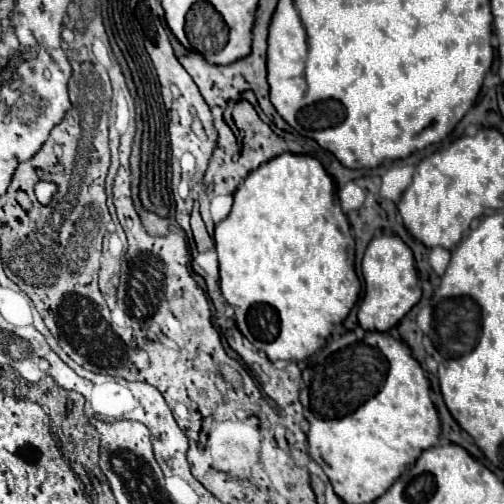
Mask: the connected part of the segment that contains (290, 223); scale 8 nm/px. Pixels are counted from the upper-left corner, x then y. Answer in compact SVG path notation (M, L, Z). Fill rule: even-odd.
M283 154L277 156L273 160L269 160L267 164L259 166L257 170L253 170L253 174L249 174L243 184L235 190L233 194L233 210L231 214L219 222L215 226L215 250L219 256L219 278L221 278L221 292L223 298L227 302L227 306L231 306L235 310L235 326L237 330L243 334L243 338L249 338L251 334L251 344L255 350L265 352L267 358L271 362L277 360L285 360L285 362L293 362L293 360L305 360L307 356L311 356L315 350L319 350L327 338L331 336L331 332L335 330L337 324L341 324L347 314L351 312L351 308L355 306L359 292L361 292L361 284L359 278L355 274L355 242L349 234L349 220L343 214L343 210L337 210L337 196L335 196L335 184L329 178L329 174L325 172L325 168L321 166L321 162L317 162L315 158L309 156L293 156L293 154Z

